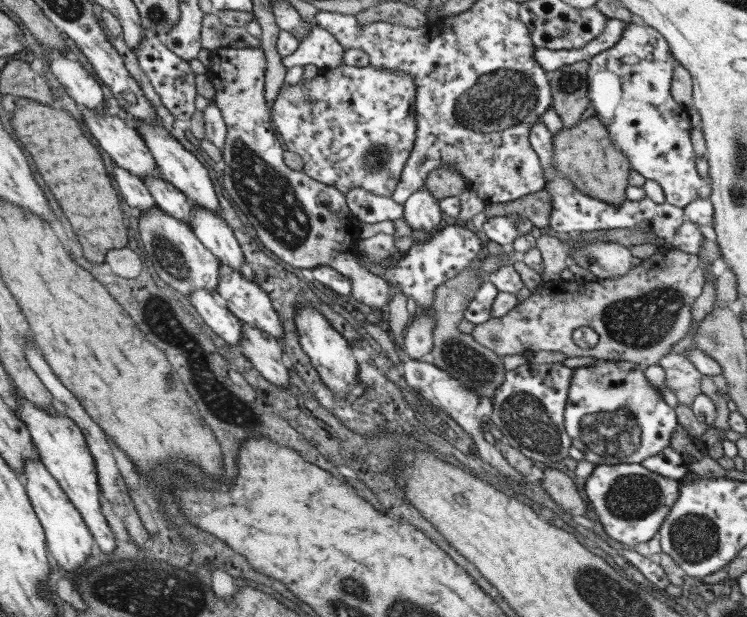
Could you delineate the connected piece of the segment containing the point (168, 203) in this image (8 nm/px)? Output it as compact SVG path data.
M152 177L144 183L158 207L164 212L174 215L178 220L190 224L192 209L189 199L184 193L161 177Z

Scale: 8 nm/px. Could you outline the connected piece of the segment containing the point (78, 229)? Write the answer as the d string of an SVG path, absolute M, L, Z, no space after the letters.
M16 97L12 126L18 140L30 152L44 182L60 202L68 222L72 224L84 256L90 262L104 262L108 250L124 248L130 242L124 226L124 214L120 210L120 198L112 188L108 172L102 164L100 152L84 136L78 122L63 109L54 110L35 100Z

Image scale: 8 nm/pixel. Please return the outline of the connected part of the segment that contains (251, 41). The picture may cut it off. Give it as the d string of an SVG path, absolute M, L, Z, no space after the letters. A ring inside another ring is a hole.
M216 11L203 15L200 34L201 49L218 50L218 48L242 49L258 48L261 41L249 34L246 27L226 26L220 22Z

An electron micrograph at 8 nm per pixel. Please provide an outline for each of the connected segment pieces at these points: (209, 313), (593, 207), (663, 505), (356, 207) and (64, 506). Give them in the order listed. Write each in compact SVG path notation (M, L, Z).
M194 289L189 294L188 303L199 314L199 317L218 336L230 344L240 345L242 338L241 321L226 308L222 308L206 289Z
M538 121L531 126L529 132L530 149L536 152L540 165L544 171L546 181L545 188L552 197L552 210L549 216L549 230L551 233L576 233L592 232L596 230L612 230L638 227L639 229L648 229L651 233L656 233L662 240L670 240L676 229L686 220L683 208L672 206L671 204L656 204L648 197L642 200L626 201L619 206L608 204L581 193L573 182L563 177L559 170L554 168L554 148L553 133L551 133L542 121Z
M640 463L595 465L587 478L585 493L607 534L630 547L656 538L670 508L680 496L678 480L650 472Z
M351 188L345 197L351 214L362 224L374 226L376 222L403 218L404 205L394 202L392 197L378 196L363 188Z
M28 459L23 466L22 478L34 513L44 528L46 544L52 556L58 566L69 573L73 573L84 565L90 556L90 550L92 550L93 537L88 526L80 516L80 512L77 512L72 502L62 492L59 482L42 461Z

